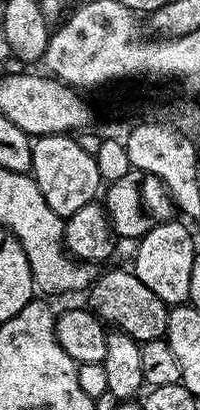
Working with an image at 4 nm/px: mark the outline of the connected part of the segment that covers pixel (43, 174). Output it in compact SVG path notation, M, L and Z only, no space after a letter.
M72 134L39 135L32 143L30 173L38 184L38 192L46 196L46 204L50 204L50 208L63 219L78 212L78 208L97 201L102 190L96 156L87 153Z

